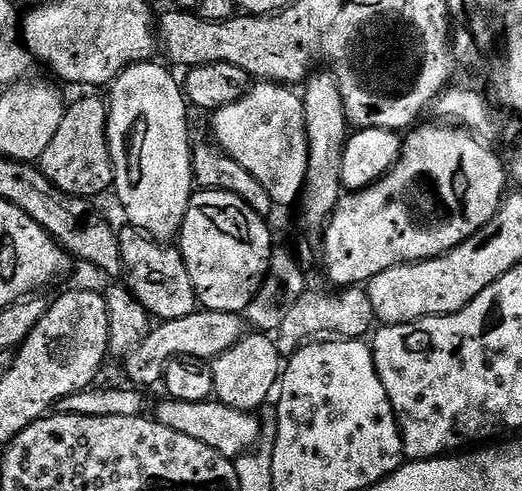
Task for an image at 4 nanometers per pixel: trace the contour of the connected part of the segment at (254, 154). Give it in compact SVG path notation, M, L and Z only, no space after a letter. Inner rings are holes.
M273 82L255 83L232 106L213 113L212 120L217 147L240 162L268 190L275 205L299 203L308 174L308 134L302 97L293 87Z

